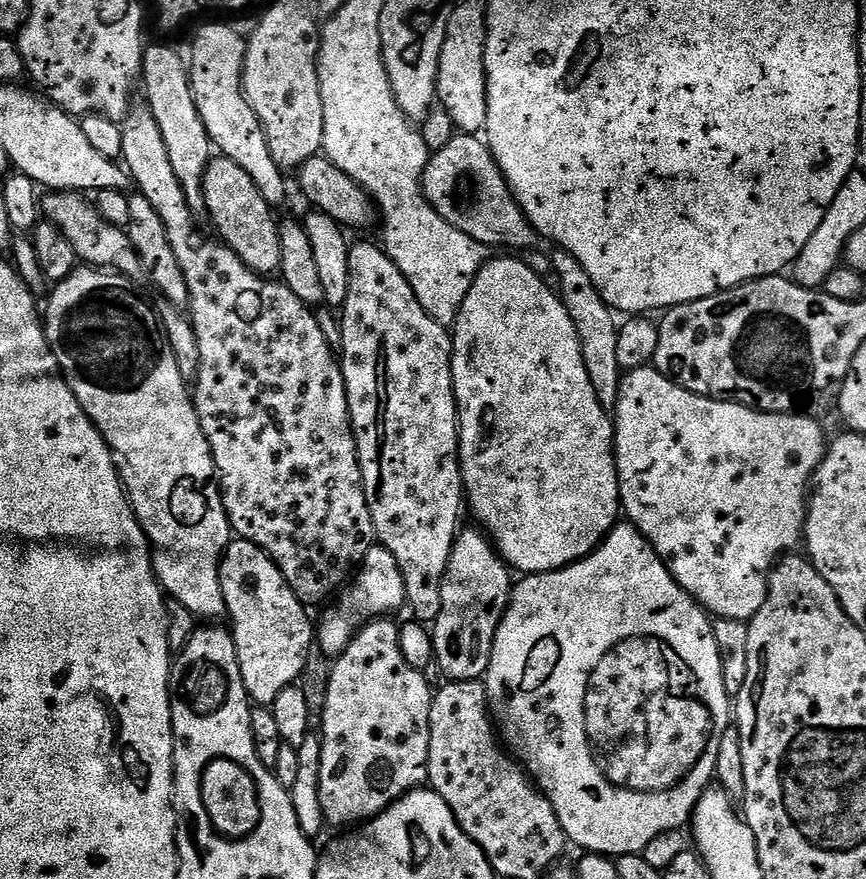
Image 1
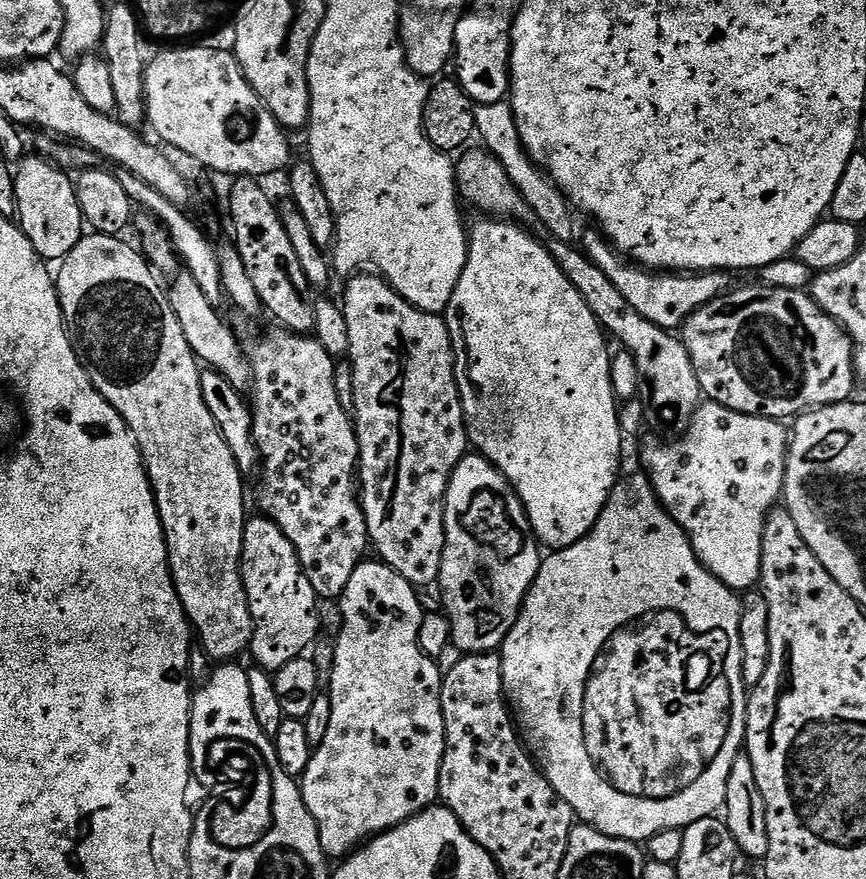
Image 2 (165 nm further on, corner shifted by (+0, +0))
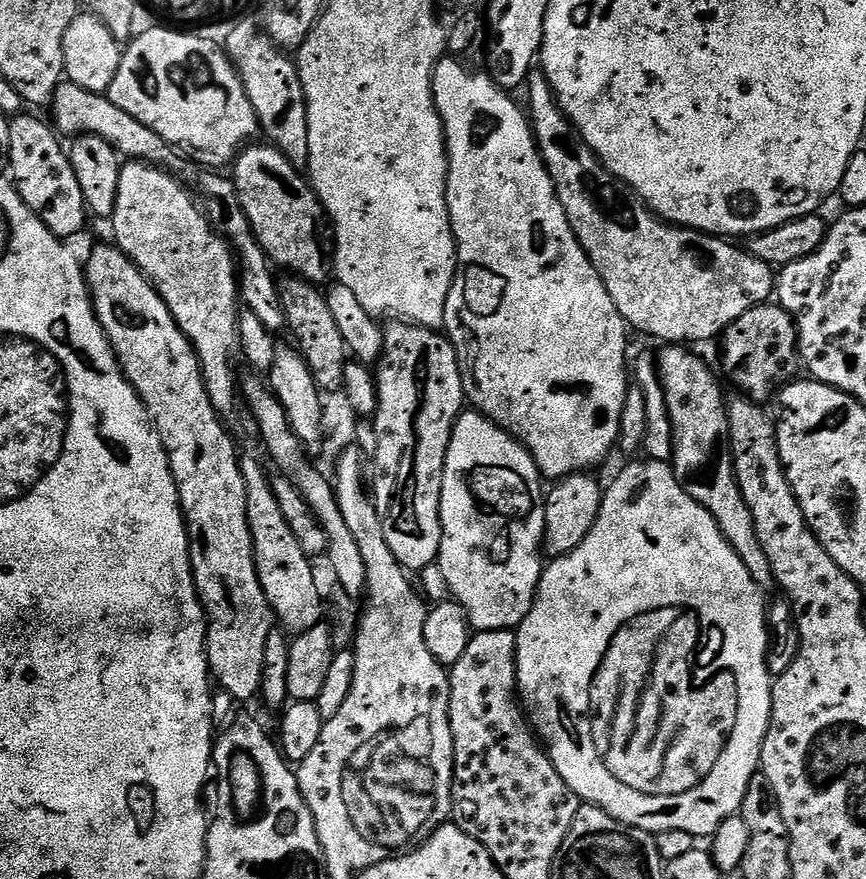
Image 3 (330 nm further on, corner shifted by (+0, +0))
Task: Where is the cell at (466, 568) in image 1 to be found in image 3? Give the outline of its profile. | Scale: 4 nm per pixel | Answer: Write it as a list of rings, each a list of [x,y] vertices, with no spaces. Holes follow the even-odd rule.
[[[475,410],[461,412],[452,431],[452,441],[448,447],[446,466],[442,474],[442,494],[440,495],[442,542],[440,543],[438,569],[440,568],[440,576],[444,579],[445,586],[452,591],[451,599],[464,607],[469,625],[476,632],[502,630],[503,628],[515,630],[520,627],[521,622],[526,618],[526,614],[530,614],[532,604],[536,600],[536,587],[540,585],[542,571],[540,556],[542,557],[542,545],[544,542],[544,502],[546,496],[542,488],[540,492],[540,483],[542,483],[540,468],[534,462],[531,454],[526,451],[524,445],[518,443],[510,433],[503,432],[493,420],[486,418],[480,412]]]

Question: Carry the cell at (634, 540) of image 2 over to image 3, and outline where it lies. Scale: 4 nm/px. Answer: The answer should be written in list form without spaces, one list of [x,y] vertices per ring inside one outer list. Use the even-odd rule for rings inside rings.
[[[636,458],[628,462],[628,465],[609,484],[606,484],[606,487],[603,489],[600,497],[598,518],[594,522],[590,534],[586,534],[586,538],[582,538],[582,542],[573,552],[565,556],[555,557],[551,563],[552,565],[549,568],[547,565],[541,571],[540,585],[536,587],[536,600],[532,604],[530,614],[526,614],[526,618],[521,622],[520,627],[515,629],[515,634],[518,699],[523,711],[526,713],[526,719],[533,733],[542,741],[544,751],[552,759],[554,770],[558,770],[558,774],[562,774],[562,782],[566,782],[566,786],[570,786],[570,790],[574,790],[574,794],[581,802],[593,804],[596,808],[601,808],[603,812],[610,814],[610,818],[614,818],[626,826],[637,828],[638,830],[646,830],[653,834],[665,832],[666,830],[686,830],[686,834],[697,838],[703,838],[703,836],[711,838],[715,836],[718,826],[722,826],[722,822],[726,822],[726,818],[739,813],[742,806],[742,798],[746,798],[746,786],[750,786],[750,782],[758,775],[762,742],[766,738],[766,730],[772,717],[772,685],[774,677],[768,673],[768,614],[766,603],[764,604],[765,593],[756,585],[754,578],[750,578],[750,570],[746,570],[742,558],[738,558],[738,554],[732,549],[730,542],[722,534],[719,526],[716,525],[715,518],[698,502],[694,502],[694,498],[690,498],[690,494],[686,494],[686,490],[680,485],[678,478],[672,472],[671,463],[667,460]]]

